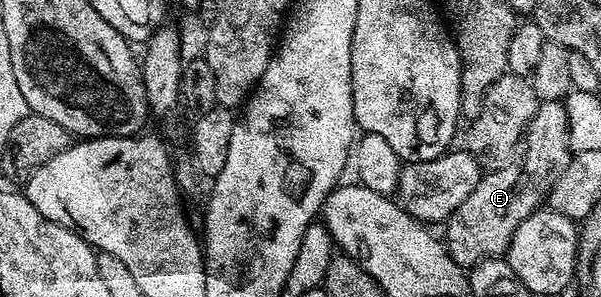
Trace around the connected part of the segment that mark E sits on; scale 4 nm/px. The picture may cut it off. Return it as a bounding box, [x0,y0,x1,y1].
[445,101,572,267]

